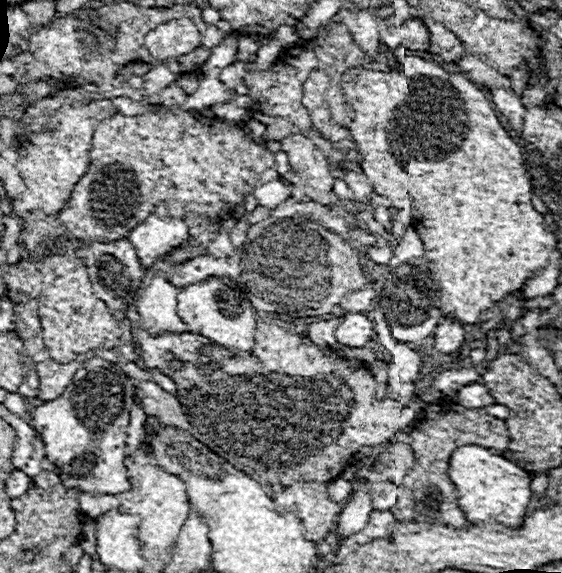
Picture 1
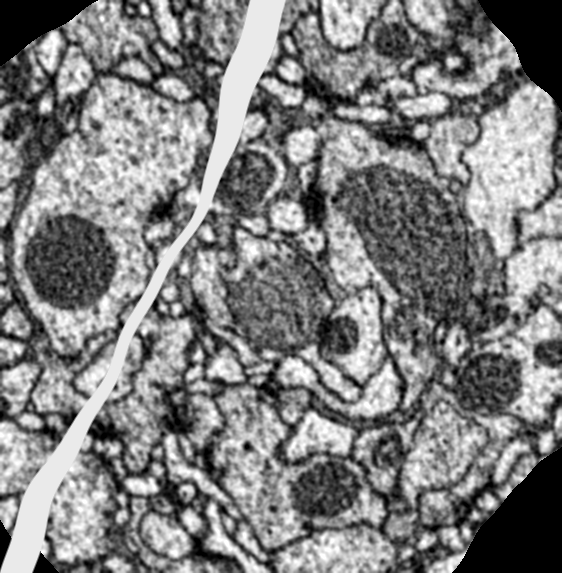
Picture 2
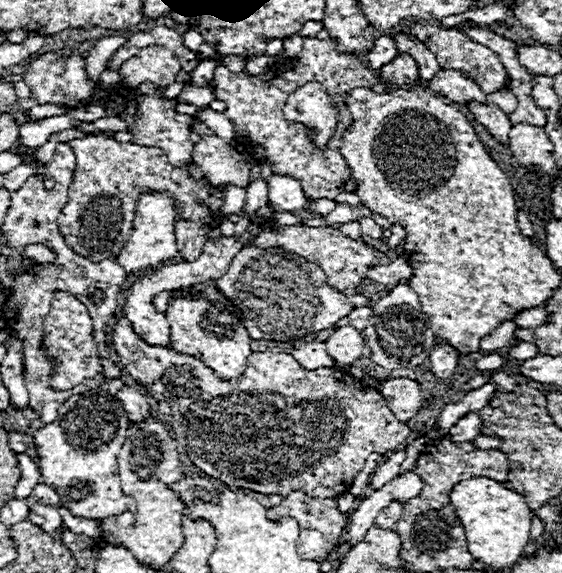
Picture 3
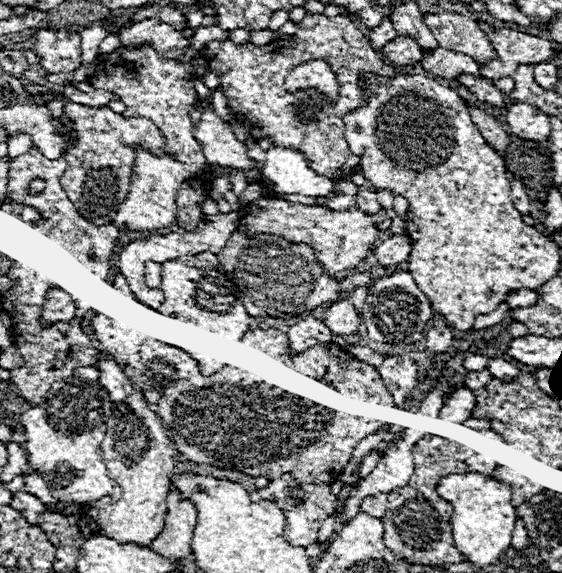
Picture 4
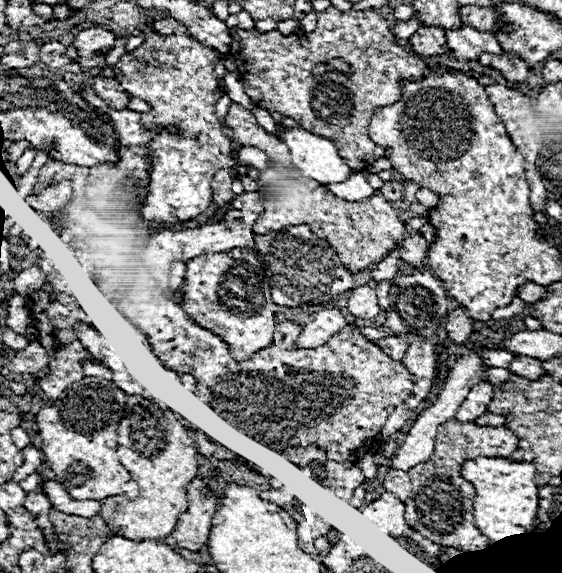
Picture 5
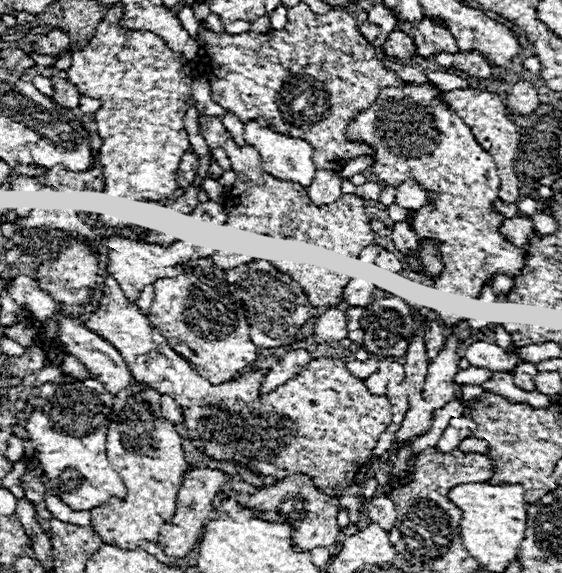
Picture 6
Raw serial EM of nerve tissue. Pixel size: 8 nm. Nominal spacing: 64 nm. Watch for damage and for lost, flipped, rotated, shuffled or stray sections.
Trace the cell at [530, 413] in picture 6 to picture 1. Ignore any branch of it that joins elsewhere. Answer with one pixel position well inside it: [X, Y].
[539, 421]

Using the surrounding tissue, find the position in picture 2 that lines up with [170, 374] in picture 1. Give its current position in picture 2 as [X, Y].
[430, 338]

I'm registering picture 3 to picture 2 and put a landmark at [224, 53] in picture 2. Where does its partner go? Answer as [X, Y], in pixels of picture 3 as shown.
[494, 401]

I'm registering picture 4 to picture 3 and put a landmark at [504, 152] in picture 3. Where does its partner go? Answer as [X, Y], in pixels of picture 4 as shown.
[502, 134]

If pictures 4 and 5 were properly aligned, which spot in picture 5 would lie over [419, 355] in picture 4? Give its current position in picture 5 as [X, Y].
[439, 347]

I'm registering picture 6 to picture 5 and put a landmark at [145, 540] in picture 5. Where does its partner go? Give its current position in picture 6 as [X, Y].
[134, 551]

